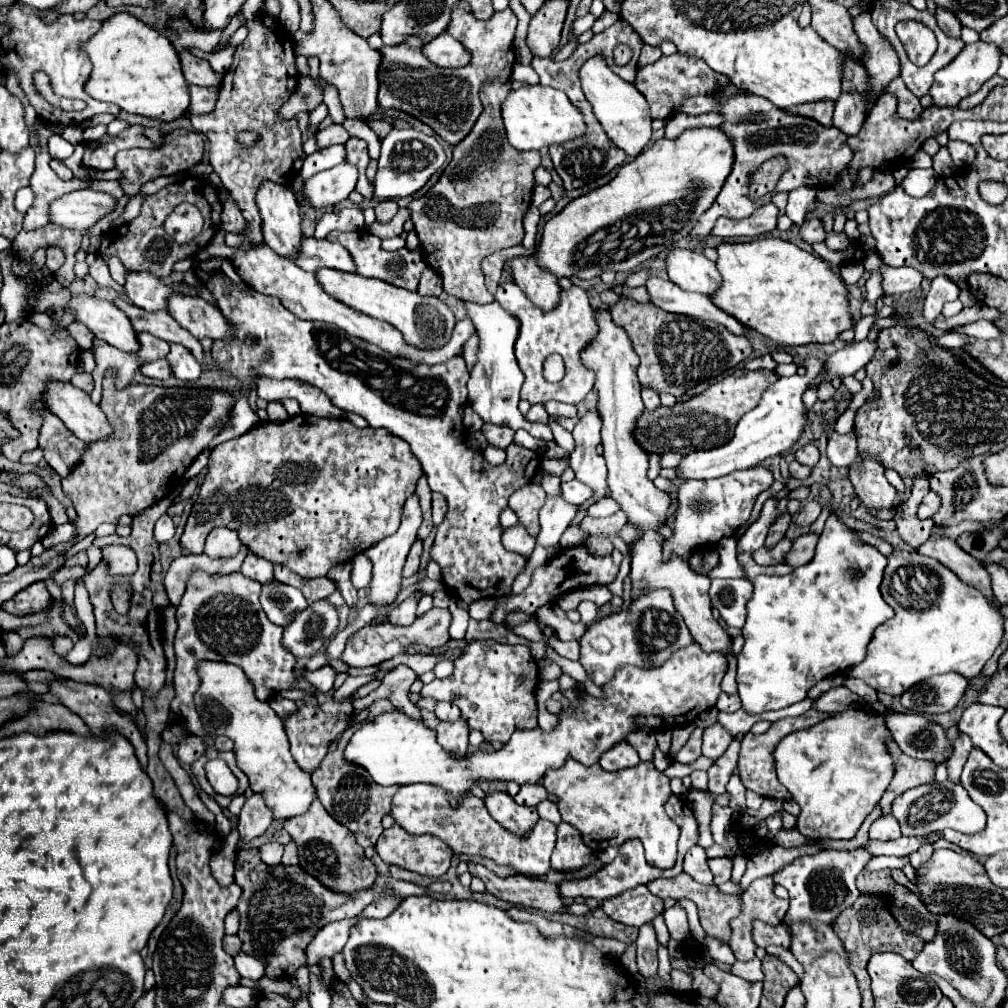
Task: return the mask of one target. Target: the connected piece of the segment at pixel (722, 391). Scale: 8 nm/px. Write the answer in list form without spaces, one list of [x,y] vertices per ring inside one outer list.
[[[737,369],[733,375],[711,385],[703,393],[691,397],[689,401],[675,403],[673,407],[659,405],[655,411],[643,411],[643,415],[637,419],[633,437],[639,443],[641,449],[647,453],[681,453],[687,455],[689,451],[699,449],[713,449],[719,445],[729,443],[733,437],[735,425],[753,407],[757,407],[761,399],[761,391],[777,381],[777,375],[773,371],[745,371]]]

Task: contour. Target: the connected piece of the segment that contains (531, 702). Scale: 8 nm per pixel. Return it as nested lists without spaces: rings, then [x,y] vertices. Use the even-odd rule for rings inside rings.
[[[473,641],[453,661],[455,669],[447,679],[433,679],[423,685],[423,697],[451,701],[461,709],[461,717],[471,729],[479,729],[485,741],[503,743],[517,727],[537,727],[535,687],[539,683],[539,665],[527,645],[501,645],[495,641]]]

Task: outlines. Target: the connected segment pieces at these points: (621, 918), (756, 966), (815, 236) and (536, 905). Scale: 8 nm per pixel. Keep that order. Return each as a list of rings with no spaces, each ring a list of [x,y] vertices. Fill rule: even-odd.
[[[635,887],[633,891],[625,891],[613,899],[607,899],[601,903],[601,909],[617,923],[641,927],[653,921],[665,909],[665,905],[659,897],[651,895],[647,887]]]
[[[753,959],[747,963],[735,961],[731,967],[731,975],[737,975],[749,983],[757,983],[757,981],[761,981],[761,961],[759,959]]]
[[[811,217],[811,219],[805,219],[805,223],[801,225],[799,229],[799,235],[805,243],[809,245],[815,245],[815,243],[821,243],[825,239],[825,231],[821,227],[821,221],[817,217]]]
[[[469,863],[469,871],[471,875],[477,875],[479,879],[483,879],[487,891],[499,899],[511,901],[513,905],[523,905],[525,909],[565,913],[565,901],[559,893],[557,883],[545,883],[545,881],[529,879],[523,875],[503,879],[477,863]]]

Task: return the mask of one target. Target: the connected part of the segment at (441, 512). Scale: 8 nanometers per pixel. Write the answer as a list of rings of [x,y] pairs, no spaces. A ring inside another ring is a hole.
[[[433,493],[433,501],[431,503],[433,503],[433,523],[439,525],[441,519],[445,517],[445,501],[441,499],[441,495]]]

